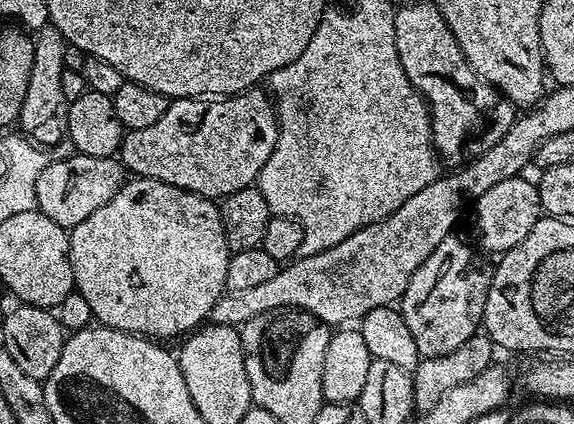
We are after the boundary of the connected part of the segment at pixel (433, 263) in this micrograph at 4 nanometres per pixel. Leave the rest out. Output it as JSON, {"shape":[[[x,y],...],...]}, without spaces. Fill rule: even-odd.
{"shape":[[[451,232],[447,238],[440,240],[436,252],[416,268],[412,280],[408,280],[408,288],[402,293],[400,309],[404,316],[404,324],[408,324],[408,332],[412,332],[412,340],[416,340],[416,348],[422,358],[446,356],[455,348],[460,348],[464,340],[479,333],[482,326],[482,313],[490,287],[491,271],[480,259],[474,258],[475,247],[457,238],[457,233]]]}

